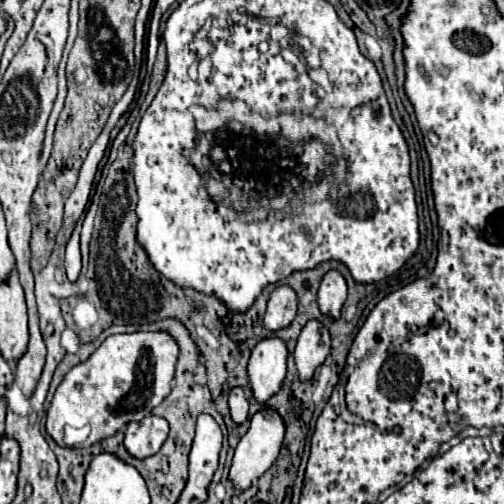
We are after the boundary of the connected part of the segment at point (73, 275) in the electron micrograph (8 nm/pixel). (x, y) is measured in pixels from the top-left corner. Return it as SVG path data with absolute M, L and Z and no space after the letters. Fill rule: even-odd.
M80 224L76 226L72 238L68 240L66 244L66 272L68 272L68 280L70 282L76 282L78 280L78 274L80 274L80 244L78 244L78 238L80 238Z

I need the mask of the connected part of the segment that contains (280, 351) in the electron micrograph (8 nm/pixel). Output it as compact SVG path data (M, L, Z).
M266 338L252 350L248 362L248 376L254 398L260 404L264 404L280 390L286 378L286 356L288 350L278 338Z

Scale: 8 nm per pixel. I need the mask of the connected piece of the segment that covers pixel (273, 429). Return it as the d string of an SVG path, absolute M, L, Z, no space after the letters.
M266 408L266 410L260 410L258 414L254 414L250 418L250 428L236 446L232 466L230 466L230 474L228 474L228 480L232 482L232 486L238 492L248 490L252 486L252 480L260 478L276 462L276 458L280 454L282 438L284 438L284 422L282 422L278 412Z

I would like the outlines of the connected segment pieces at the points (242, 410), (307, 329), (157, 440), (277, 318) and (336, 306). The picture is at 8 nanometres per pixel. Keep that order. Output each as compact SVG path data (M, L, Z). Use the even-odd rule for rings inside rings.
M234 388L230 392L228 406L230 406L230 416L232 416L234 424L240 426L242 422L246 422L246 418L248 418L248 400L246 400L242 388Z
M310 320L302 328L296 350L294 350L294 362L296 362L298 378L302 382L310 380L314 376L316 368L324 364L328 352L330 352L328 330L318 320Z
M148 414L140 422L130 422L124 436L126 452L138 460L154 456L168 436L168 422L160 416Z
M278 286L268 300L264 328L270 332L278 332L290 326L296 316L296 308L298 308L296 292L292 292L290 286Z
M330 270L318 290L318 306L324 316L340 318L342 306L346 302L346 282L338 270Z

